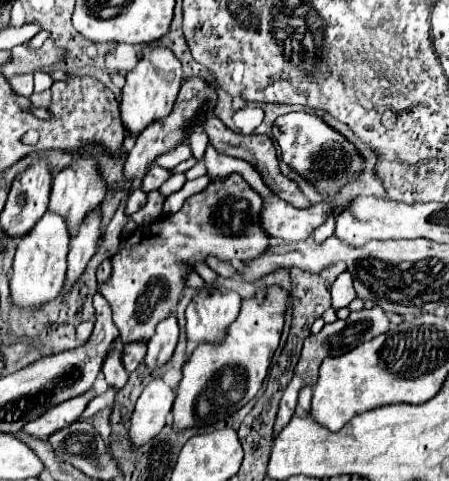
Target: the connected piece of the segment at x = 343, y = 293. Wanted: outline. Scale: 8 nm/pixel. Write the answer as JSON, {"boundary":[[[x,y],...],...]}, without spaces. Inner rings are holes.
{"boundary":[[[343,272],[343,274],[333,282],[333,286],[331,286],[331,294],[333,294],[333,304],[331,304],[333,310],[345,308],[345,306],[349,306],[349,304],[357,298],[349,272]]]}

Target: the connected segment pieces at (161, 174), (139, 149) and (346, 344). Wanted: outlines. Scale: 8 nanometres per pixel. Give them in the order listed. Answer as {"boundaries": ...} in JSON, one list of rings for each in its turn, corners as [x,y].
{"boundaries":[[[[155,166],[153,170],[149,170],[149,172],[147,172],[147,176],[145,176],[145,178],[143,178],[143,182],[141,182],[143,192],[159,190],[159,186],[161,186],[161,184],[163,184],[163,182],[165,182],[169,176],[171,176],[171,172],[169,172],[169,170]]],[[[201,76],[185,78],[183,84],[181,84],[181,90],[179,90],[179,96],[177,96],[177,104],[173,104],[173,112],[169,116],[165,116],[165,120],[157,120],[157,124],[149,124],[149,128],[145,128],[145,132],[141,132],[141,136],[137,136],[137,142],[131,148],[131,152],[127,156],[127,162],[125,162],[125,170],[123,170],[125,178],[135,180],[135,178],[143,176],[149,162],[153,162],[157,156],[173,150],[183,140],[187,140],[189,134],[199,124],[205,122],[205,118],[207,118],[207,104],[209,104],[211,110],[215,108],[215,104],[217,104],[217,90],[207,80],[203,80]]],[[[375,306],[371,310],[361,310],[361,312],[351,312],[351,316],[347,320],[337,320],[333,324],[325,324],[323,330],[319,334],[311,334],[307,340],[305,340],[305,346],[303,346],[303,352],[301,352],[301,358],[295,366],[295,376],[293,380],[289,382],[289,386],[285,388],[283,392],[283,398],[281,398],[281,404],[279,404],[279,414],[277,414],[277,420],[275,420],[275,434],[281,432],[281,428],[285,428],[285,424],[289,424],[293,412],[295,412],[295,406],[297,406],[297,394],[299,394],[299,388],[301,386],[313,386],[317,382],[317,376],[319,376],[319,366],[323,362],[323,358],[329,358],[329,356],[341,356],[345,352],[349,352],[351,348],[355,348],[359,342],[367,342],[367,340],[373,340],[375,336],[379,334],[385,334],[389,330],[389,320],[385,316],[385,312]]]]}

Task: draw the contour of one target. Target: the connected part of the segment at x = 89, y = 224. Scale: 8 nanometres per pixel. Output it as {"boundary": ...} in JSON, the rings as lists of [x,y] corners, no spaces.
{"boundary":[[[99,206],[99,208],[93,208],[85,216],[77,234],[71,236],[69,272],[67,272],[67,280],[65,280],[65,290],[69,290],[77,282],[77,278],[83,274],[89,258],[95,254],[101,234],[103,232],[101,232],[101,206]]]}

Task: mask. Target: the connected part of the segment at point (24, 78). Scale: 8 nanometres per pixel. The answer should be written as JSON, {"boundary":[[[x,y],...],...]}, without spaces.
{"boundary":[[[17,74],[17,76],[7,78],[7,82],[17,94],[23,94],[23,96],[33,94],[33,74]]]}

